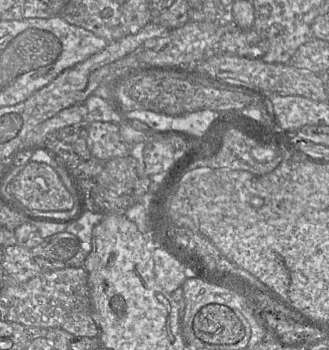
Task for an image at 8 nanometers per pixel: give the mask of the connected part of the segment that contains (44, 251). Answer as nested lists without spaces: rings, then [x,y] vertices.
[[[67,231],[45,238],[31,253],[42,271],[83,267],[87,258],[78,237]]]

